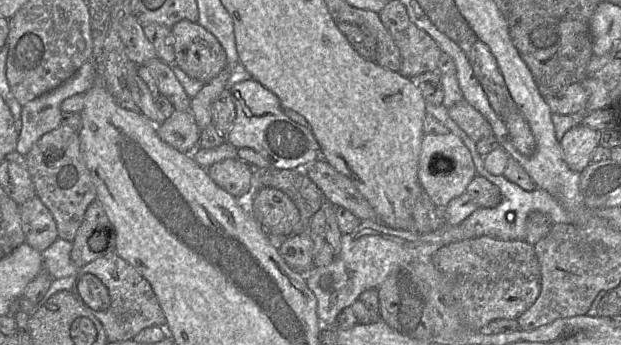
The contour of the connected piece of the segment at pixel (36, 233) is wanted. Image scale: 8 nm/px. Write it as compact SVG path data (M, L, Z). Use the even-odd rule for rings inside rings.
M37 195L18 205L25 242L42 253L58 238L55 219Z

